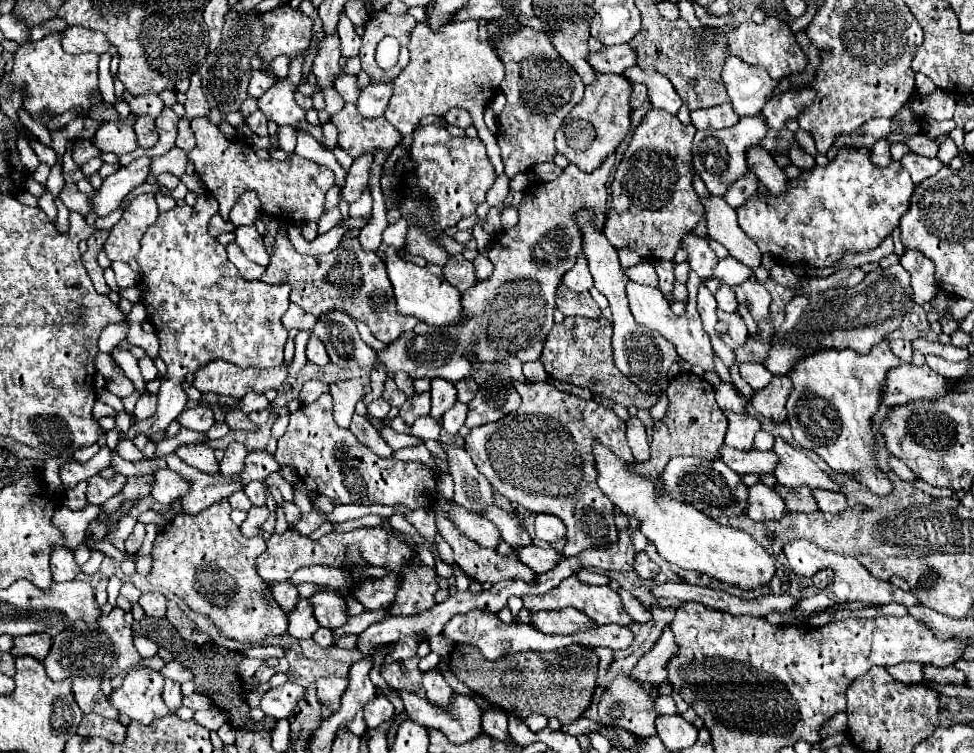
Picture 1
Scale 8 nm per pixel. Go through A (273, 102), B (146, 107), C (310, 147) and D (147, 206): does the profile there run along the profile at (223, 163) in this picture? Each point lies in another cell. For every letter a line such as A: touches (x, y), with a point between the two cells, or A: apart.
A: apart
B: apart
C: touches (317, 163)
D: apart

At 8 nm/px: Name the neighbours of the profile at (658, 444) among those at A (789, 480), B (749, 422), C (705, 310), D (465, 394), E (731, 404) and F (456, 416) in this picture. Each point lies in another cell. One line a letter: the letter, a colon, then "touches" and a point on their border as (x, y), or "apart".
A: apart
B: touches (725, 428)
C: apart
D: apart
E: touches (716, 401)
F: apart

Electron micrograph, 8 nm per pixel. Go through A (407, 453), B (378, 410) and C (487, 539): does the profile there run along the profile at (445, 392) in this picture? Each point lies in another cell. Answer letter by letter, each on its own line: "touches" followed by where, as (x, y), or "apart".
A: apart
B: apart
C: apart

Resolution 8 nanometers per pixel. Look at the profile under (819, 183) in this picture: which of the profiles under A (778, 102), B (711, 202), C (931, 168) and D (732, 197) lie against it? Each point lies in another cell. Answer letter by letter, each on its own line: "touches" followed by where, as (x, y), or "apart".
A: apart
B: touches (746, 234)
C: touches (908, 173)
D: touches (746, 199)

